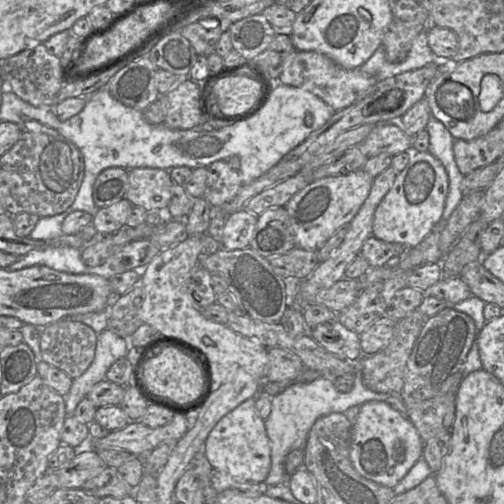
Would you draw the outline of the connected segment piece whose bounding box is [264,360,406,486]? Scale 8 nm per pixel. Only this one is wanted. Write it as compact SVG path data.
M359 360L357 362L357 373L354 378L354 386L348 393L339 392L333 379L321 376L310 382L292 382L285 389L272 397L271 413L265 420L265 429L270 443L270 472L264 481L267 486L276 486L287 483L284 462L287 455L296 449L304 449L309 432L322 416L331 413L344 413L352 406L361 406L369 401L383 401L406 415L406 406L400 396L378 393L367 388L360 377Z

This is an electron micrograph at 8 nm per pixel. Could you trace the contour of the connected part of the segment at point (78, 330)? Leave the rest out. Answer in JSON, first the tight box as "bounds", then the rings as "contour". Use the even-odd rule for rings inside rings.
{"bounds":[40,319,98,379],"contour":[[[61,319],[40,331],[43,360],[72,379],[81,376],[95,357],[98,334],[79,321]]]}

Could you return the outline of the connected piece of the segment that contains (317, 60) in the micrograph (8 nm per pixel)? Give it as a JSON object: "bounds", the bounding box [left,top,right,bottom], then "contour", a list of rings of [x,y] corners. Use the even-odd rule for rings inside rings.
{"bounds":[278,50,378,111],"contour":[[[295,50],[285,59],[278,82],[310,91],[320,97],[334,111],[339,111],[365,96],[378,81],[359,69],[343,68],[320,52]]]}

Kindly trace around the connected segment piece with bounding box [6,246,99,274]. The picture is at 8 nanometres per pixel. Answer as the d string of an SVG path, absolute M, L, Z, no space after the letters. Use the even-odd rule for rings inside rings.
M46 246L31 250L6 269L17 271L34 265L43 265L71 274L88 274L99 271L99 269L90 269L86 266L81 258L81 250L70 246Z

